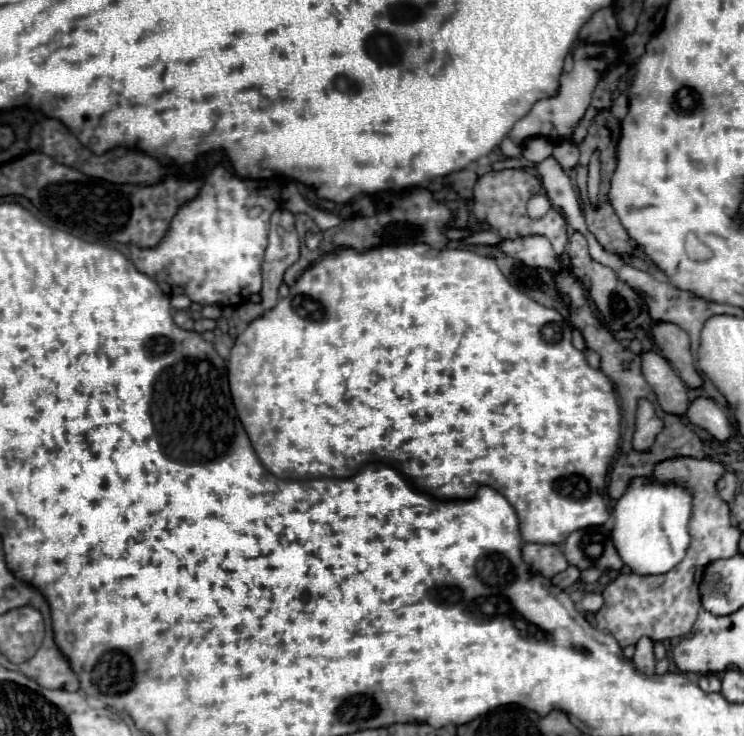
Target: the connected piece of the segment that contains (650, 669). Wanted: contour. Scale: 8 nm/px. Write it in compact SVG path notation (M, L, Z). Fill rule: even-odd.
M642 637L642 641L638 641L636 645L636 653L632 657L634 665L646 673L646 675L654 675L654 667L656 667L656 657L654 657L654 641L650 641L648 637Z

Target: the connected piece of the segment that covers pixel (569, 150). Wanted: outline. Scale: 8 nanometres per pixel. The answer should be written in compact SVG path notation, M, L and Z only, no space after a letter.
M560 141L554 147L554 159L562 165L562 169L572 169L578 163L578 145L574 141Z

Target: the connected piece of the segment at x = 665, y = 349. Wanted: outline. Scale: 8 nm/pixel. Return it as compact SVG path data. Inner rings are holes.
M658 321L658 323L652 323L652 337L654 337L656 345L660 347L662 355L678 371L682 381L688 387L700 387L702 377L698 375L698 371L692 365L694 359L692 359L692 353L690 353L690 341L688 341L686 331L682 331L674 323Z

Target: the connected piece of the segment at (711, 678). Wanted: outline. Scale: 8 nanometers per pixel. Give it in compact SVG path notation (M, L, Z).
M712 673L702 675L700 677L700 687L704 691L720 691L720 679L718 679L718 675L712 675Z

